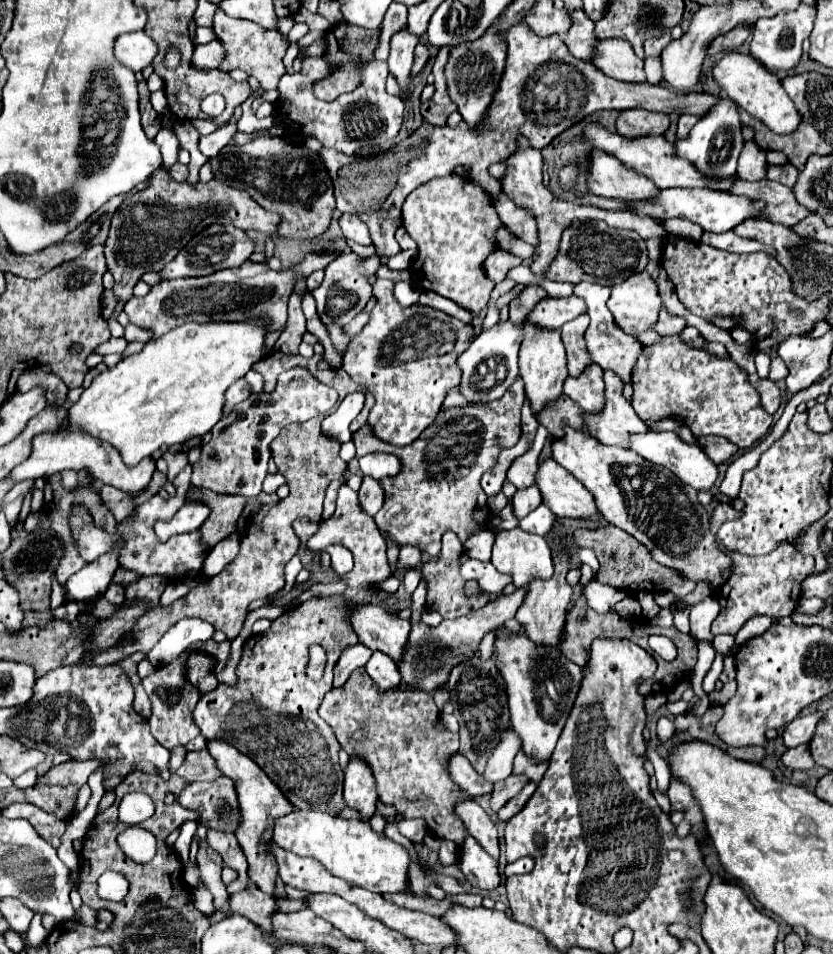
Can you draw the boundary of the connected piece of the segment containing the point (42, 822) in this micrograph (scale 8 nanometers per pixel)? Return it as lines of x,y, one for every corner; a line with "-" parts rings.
10,804
6,810
2,810
2,816
28,820
34,826
34,830
48,842
52,842
54,838
60,838
66,830
66,824
58,822
58,818
54,818
54,814
40,810
38,806
32,806
32,804

